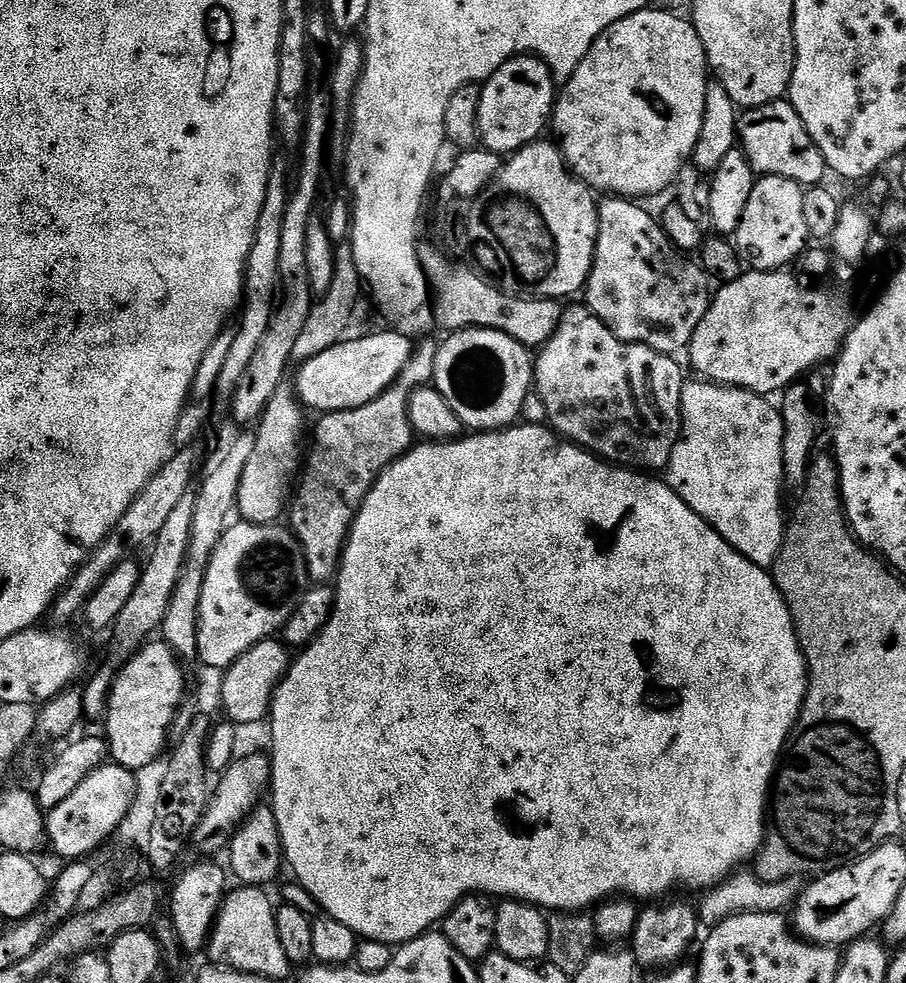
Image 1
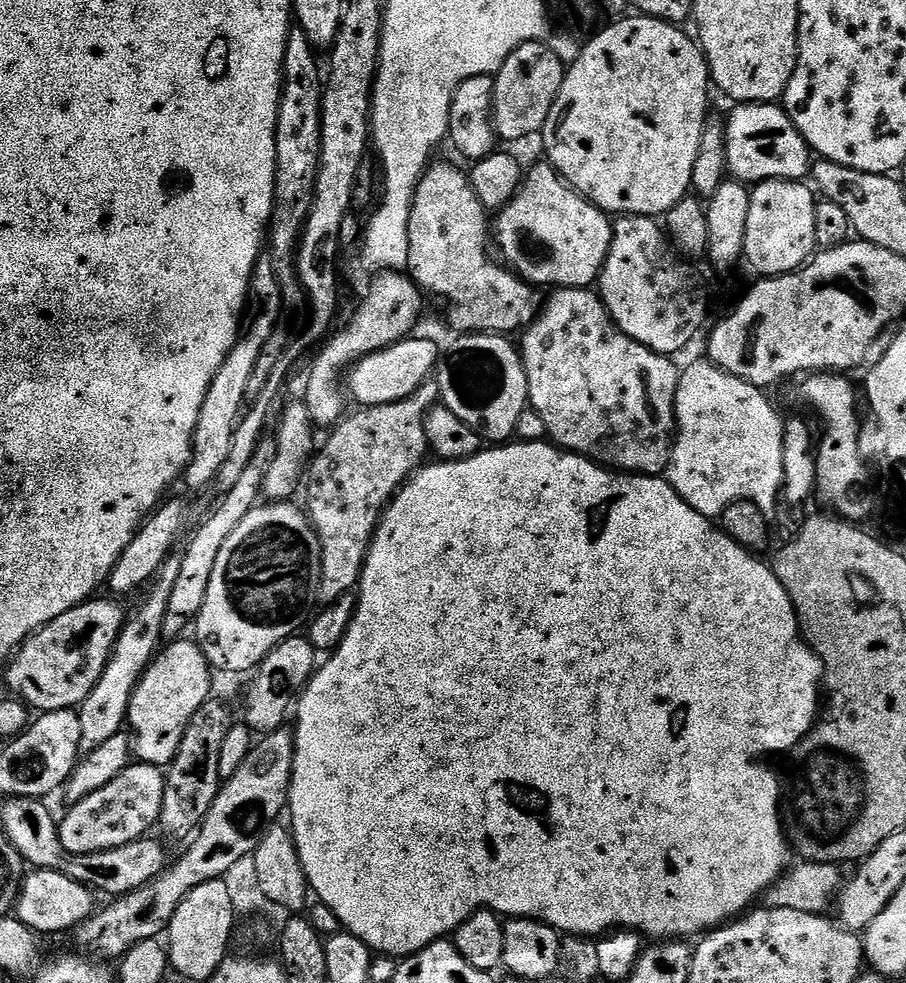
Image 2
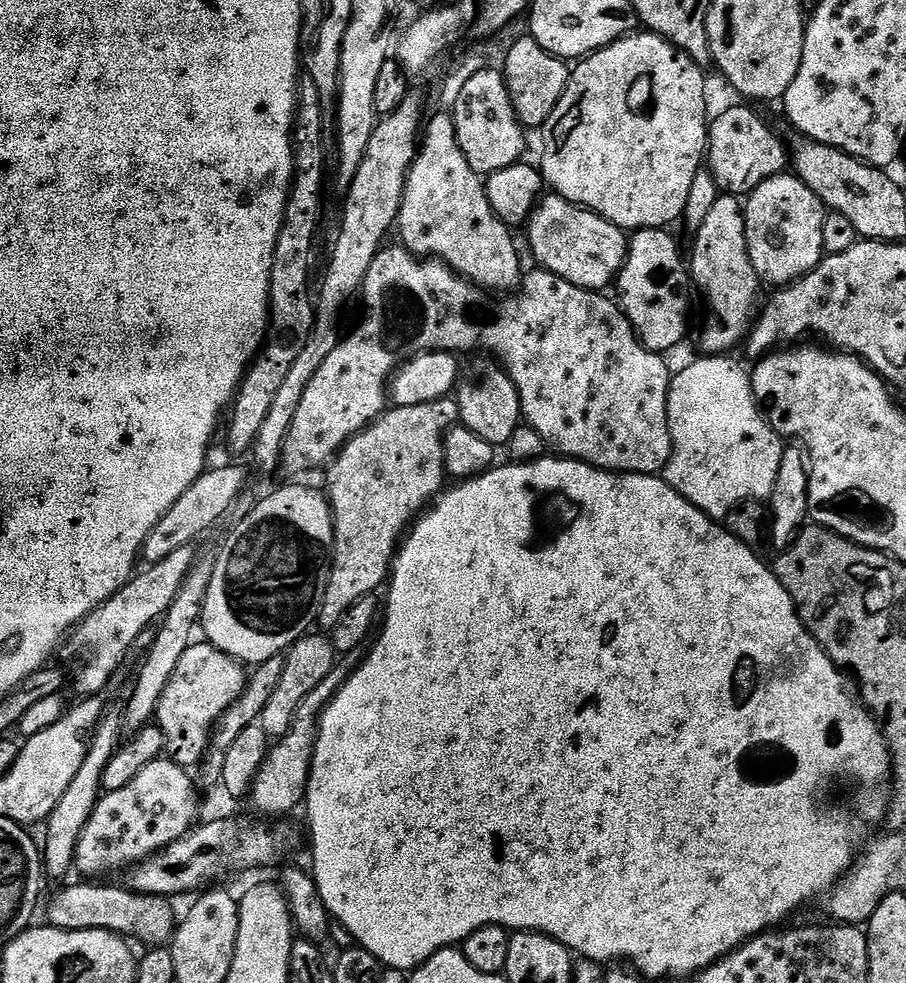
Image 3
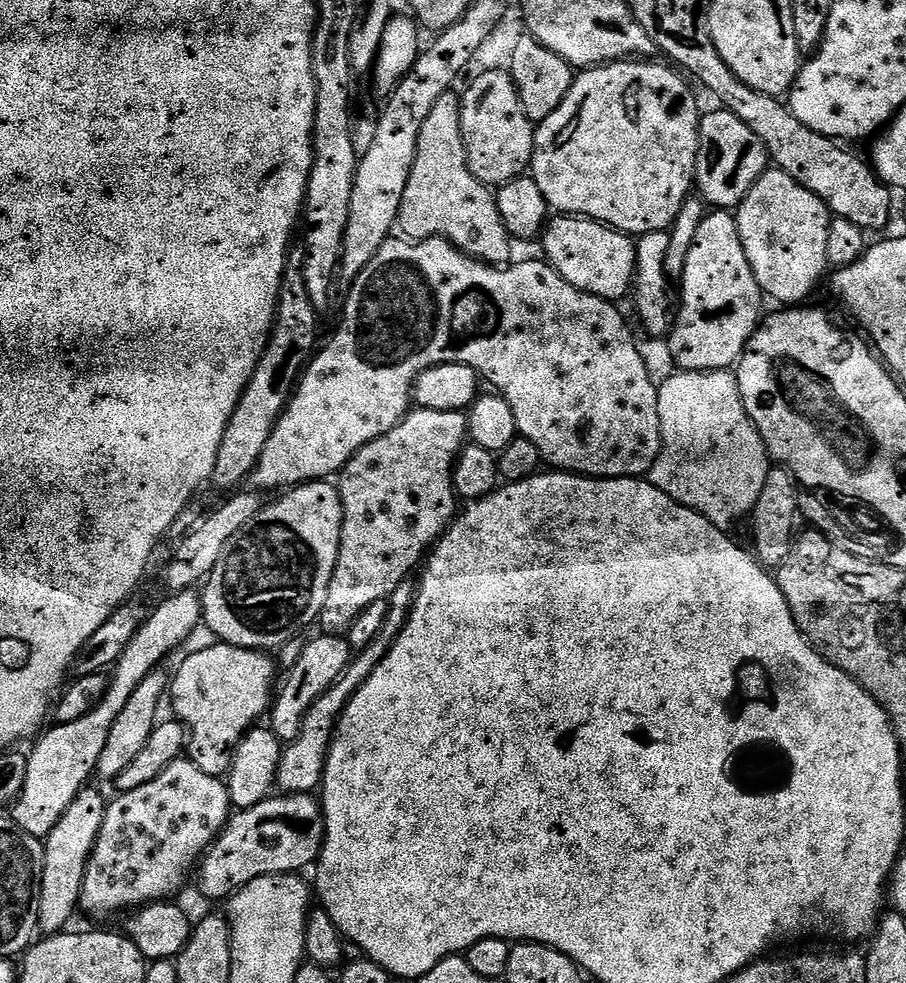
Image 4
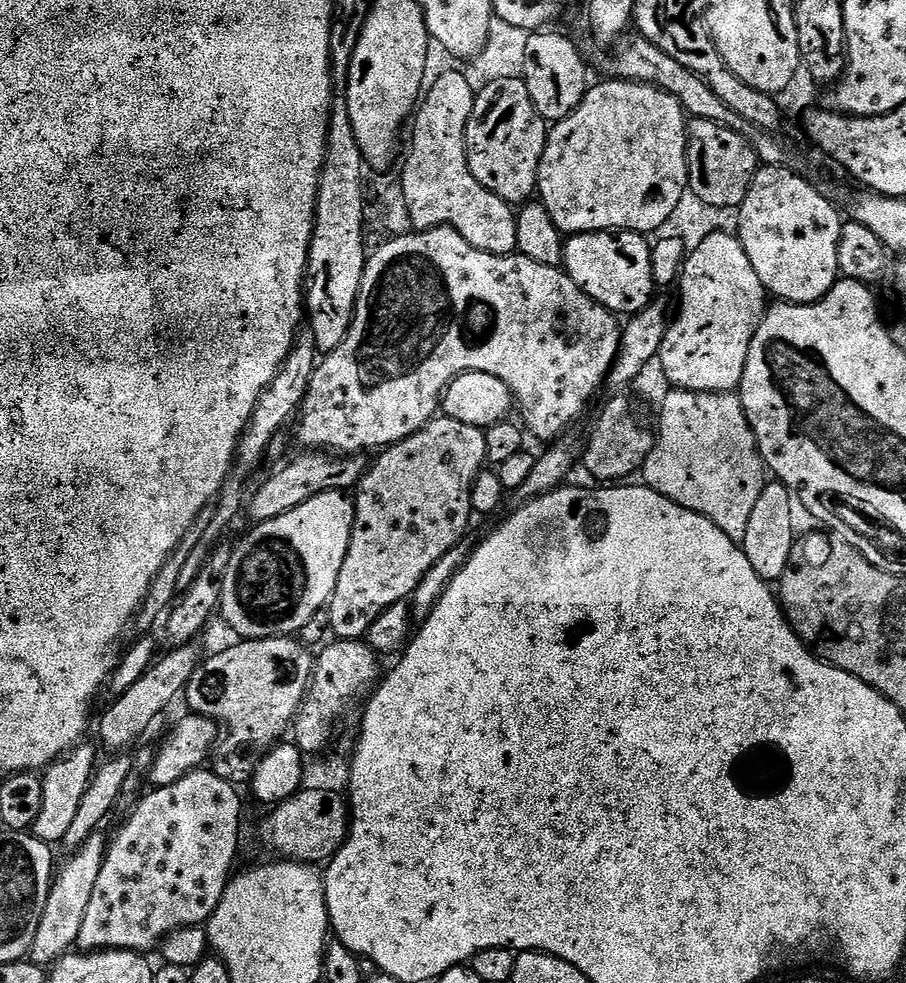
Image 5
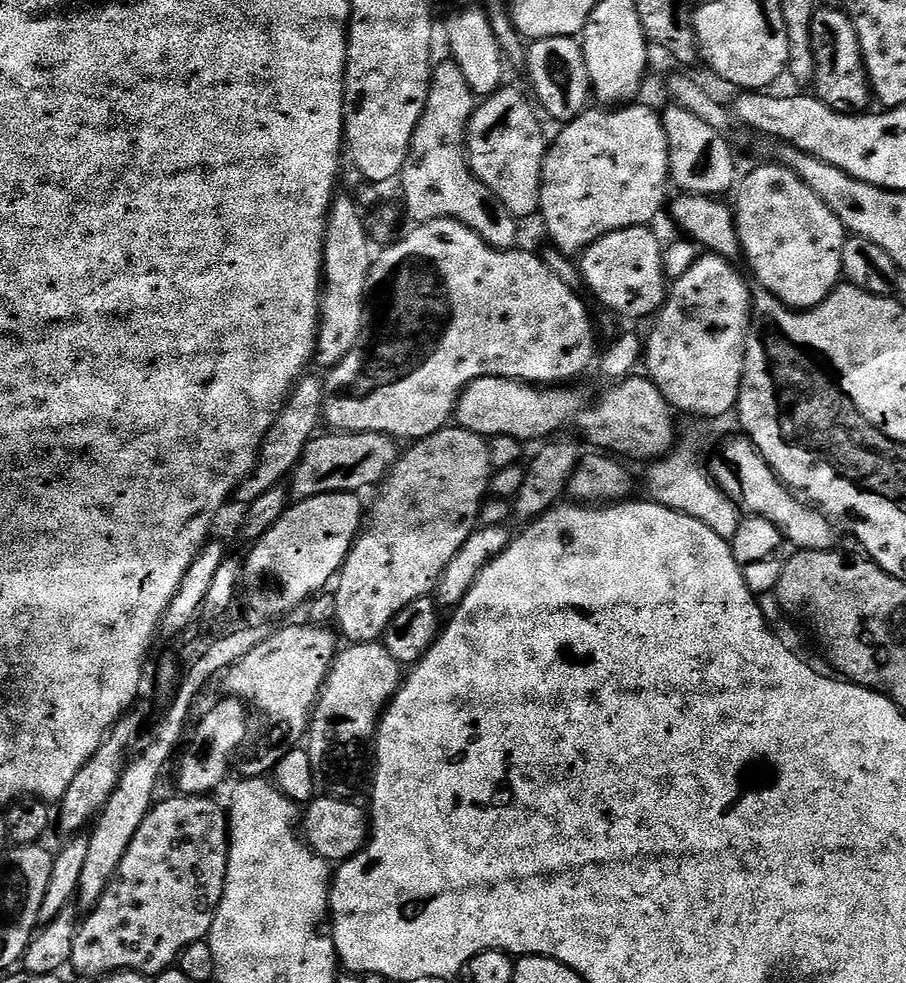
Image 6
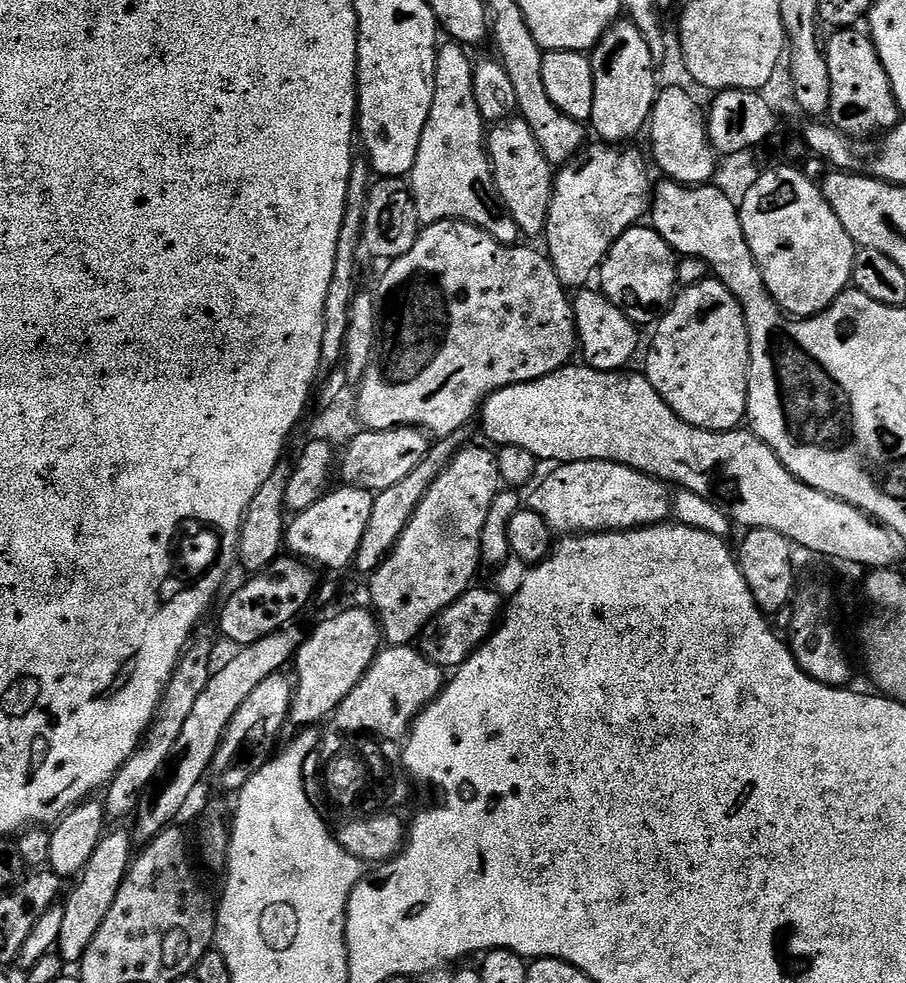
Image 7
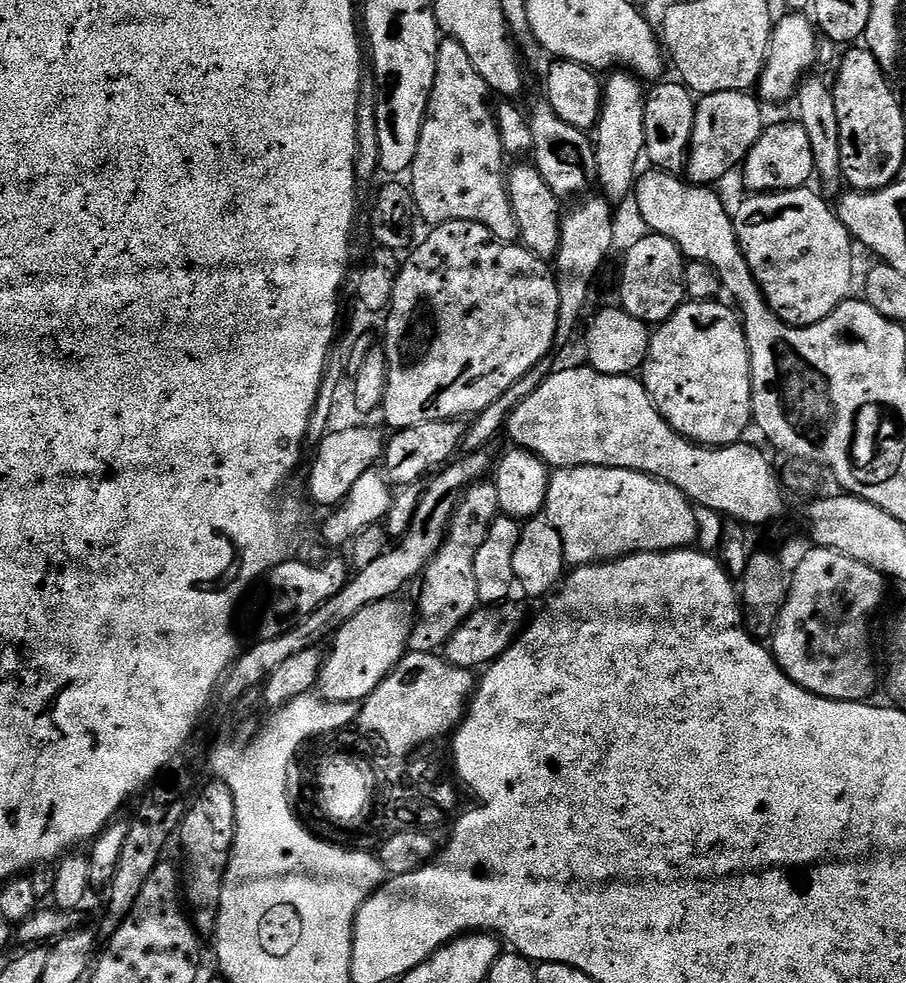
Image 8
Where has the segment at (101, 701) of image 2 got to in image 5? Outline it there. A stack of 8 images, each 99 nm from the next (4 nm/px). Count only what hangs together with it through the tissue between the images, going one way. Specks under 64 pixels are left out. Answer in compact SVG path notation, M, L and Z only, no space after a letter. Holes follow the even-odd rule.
M100 830L93 832L90 838L86 838L86 842L81 848L75 849L69 855L72 857L61 868L59 865L52 881L52 888L48 891L46 906L40 915L38 934L34 934L34 942L30 953L31 963L41 966L52 966L55 965L57 960L69 955L76 948L76 939L82 930L82 918L86 918L86 906L90 906L90 894L94 892L94 882L98 882L98 870L102 870L102 862L106 851L106 836L103 836L102 833L103 831Z

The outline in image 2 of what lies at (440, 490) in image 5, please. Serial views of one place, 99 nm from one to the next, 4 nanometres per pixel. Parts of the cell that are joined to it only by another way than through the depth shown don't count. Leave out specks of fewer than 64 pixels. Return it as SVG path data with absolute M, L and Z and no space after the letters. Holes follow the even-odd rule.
M425 382L412 396L393 404L379 404L373 408L361 407L360 412L345 415L340 423L331 429L328 441L319 445L311 459L302 488L306 515L312 521L312 529L320 539L320 594L321 605L333 604L338 598L349 595L359 585L360 571L380 518L385 508L409 476L425 463L430 449L424 433L424 418L440 400L440 385Z

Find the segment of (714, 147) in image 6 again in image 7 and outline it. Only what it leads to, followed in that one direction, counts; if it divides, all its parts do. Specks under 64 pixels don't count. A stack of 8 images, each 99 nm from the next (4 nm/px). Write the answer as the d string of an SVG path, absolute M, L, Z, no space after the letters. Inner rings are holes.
M662 88L657 91L652 115L647 122L647 134L652 139L651 163L656 163L667 179L678 184L704 186L715 177L718 153L708 140L705 109L695 105L683 89Z

